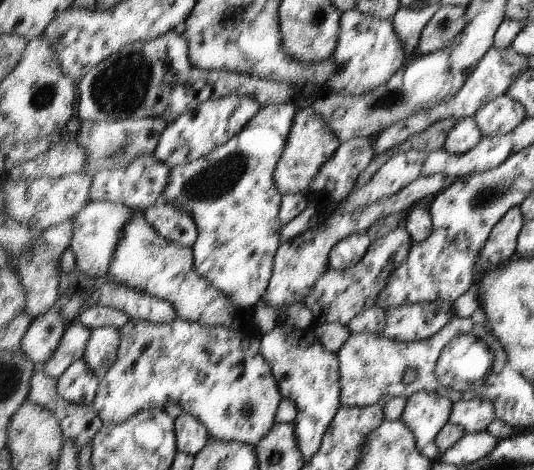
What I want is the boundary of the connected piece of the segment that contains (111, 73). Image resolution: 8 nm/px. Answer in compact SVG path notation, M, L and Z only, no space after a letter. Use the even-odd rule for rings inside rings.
M176 29L155 40L149 42L133 42L129 46L125 46L123 50L113 54L98 64L92 71L85 76L79 84L80 92L80 105L78 108L78 116L84 121L91 123L114 121L121 119L144 119L148 117L165 118L169 124L175 122L181 115L197 110L205 101L210 98L221 95L237 95L249 96L259 102L265 104L269 100L277 100L277 84L267 82L267 80L259 80L247 74L221 74L221 89L219 92L211 90L209 83L219 78L219 74L215 70L205 70L195 66L191 60L189 53L190 44L189 40L182 29Z

